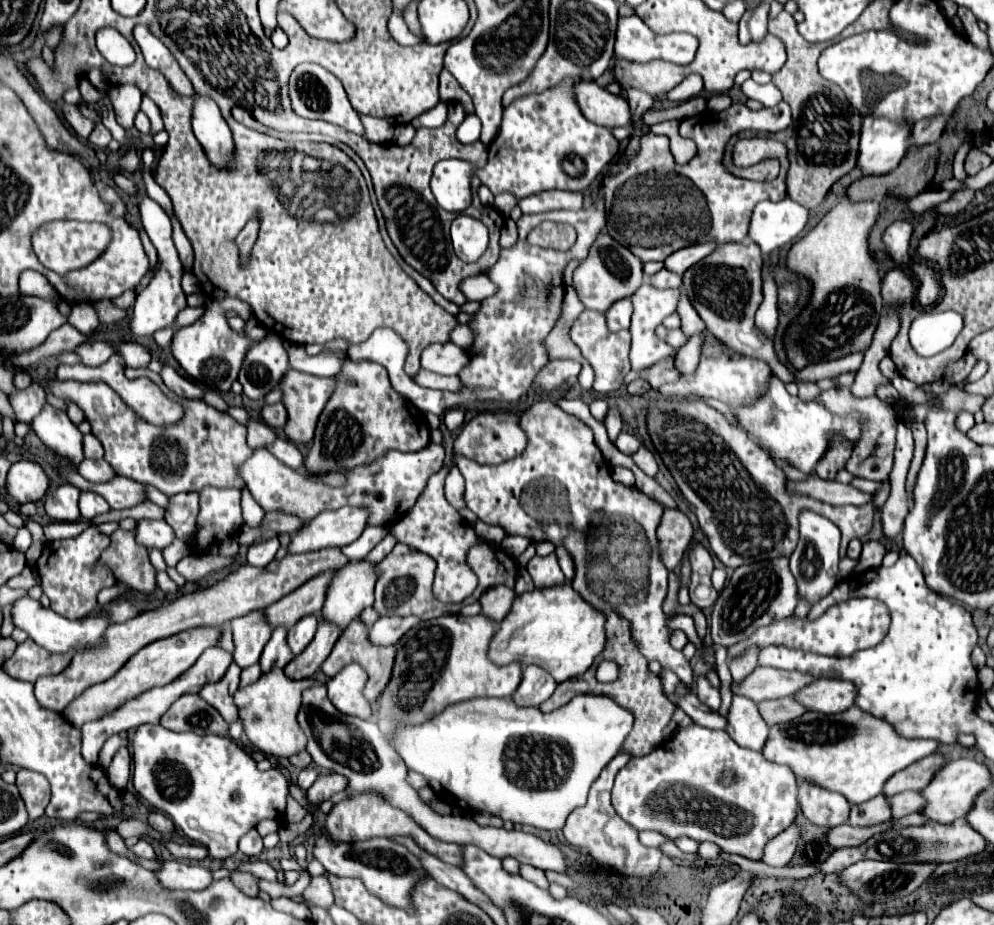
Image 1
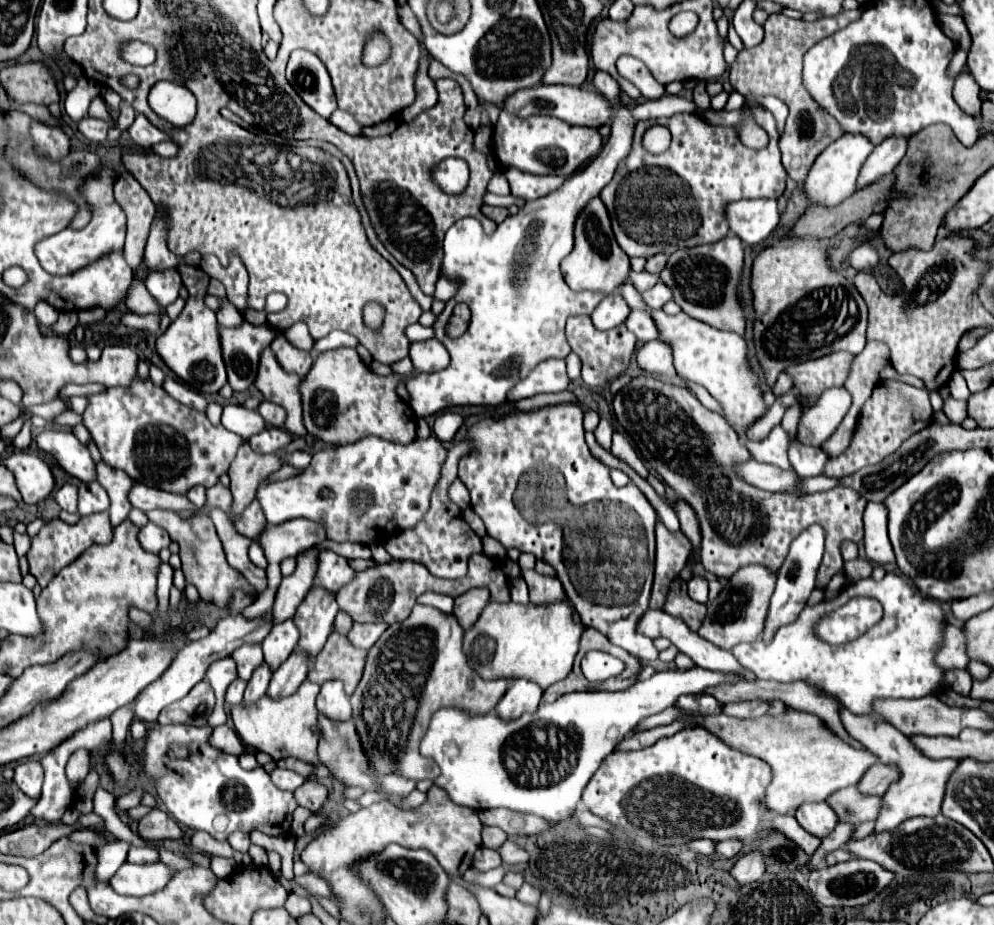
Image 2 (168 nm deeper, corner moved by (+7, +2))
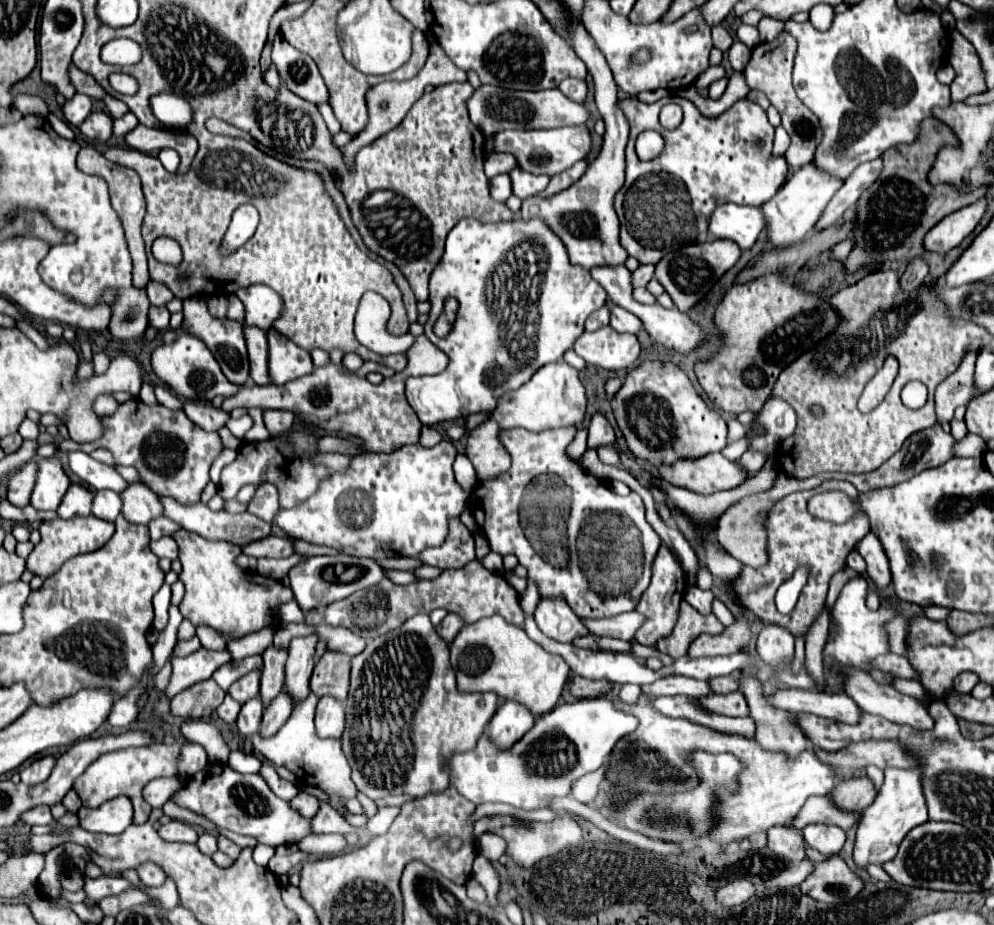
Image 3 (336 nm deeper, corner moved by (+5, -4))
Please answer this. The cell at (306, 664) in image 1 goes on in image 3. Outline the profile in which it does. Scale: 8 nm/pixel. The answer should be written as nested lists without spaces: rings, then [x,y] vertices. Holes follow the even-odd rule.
[[[283,690],[283,694],[279,694],[279,698],[275,698],[275,702],[271,702],[269,708],[265,708],[259,734],[261,734],[263,738],[269,738],[269,736],[277,734],[277,730],[279,730],[279,728],[287,722],[287,718],[291,716],[291,710],[293,710],[291,696]]]

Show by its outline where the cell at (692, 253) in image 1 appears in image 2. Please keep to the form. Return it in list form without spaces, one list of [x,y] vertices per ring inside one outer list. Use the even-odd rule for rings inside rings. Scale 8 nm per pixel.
[[[657,254],[657,256],[653,256],[653,258],[649,258],[649,260],[647,260],[645,270],[647,270],[647,272],[653,272],[653,274],[659,274],[659,272],[665,268],[667,260],[669,260],[669,256],[667,256],[667,254]]]

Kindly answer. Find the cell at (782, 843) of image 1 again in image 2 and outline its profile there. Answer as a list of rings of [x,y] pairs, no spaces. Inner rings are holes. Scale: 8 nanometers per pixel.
[[[751,850],[747,854],[743,854],[735,866],[731,868],[733,878],[739,884],[749,884],[749,882],[757,882],[763,874],[765,874],[765,856],[761,850]]]

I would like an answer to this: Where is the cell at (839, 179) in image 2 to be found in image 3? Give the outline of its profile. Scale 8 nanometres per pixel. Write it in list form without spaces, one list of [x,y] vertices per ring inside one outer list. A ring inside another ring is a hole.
[[[805,164],[799,172],[795,172],[791,180],[787,180],[781,186],[781,190],[761,206],[765,218],[767,242],[771,244],[771,248],[787,248],[805,238],[819,220],[823,206],[827,206],[827,202],[831,200],[835,190],[839,190],[841,184],[843,182],[839,182],[837,178],[827,178],[821,170],[815,170],[815,166],[811,164]]]

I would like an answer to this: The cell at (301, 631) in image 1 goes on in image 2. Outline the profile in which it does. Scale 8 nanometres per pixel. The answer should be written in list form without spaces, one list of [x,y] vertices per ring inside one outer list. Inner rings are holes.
[[[293,620],[275,624],[273,632],[261,642],[267,664],[273,670],[277,670],[279,664],[283,664],[289,658],[289,654],[297,648],[297,642],[299,642],[299,628],[293,624]]]

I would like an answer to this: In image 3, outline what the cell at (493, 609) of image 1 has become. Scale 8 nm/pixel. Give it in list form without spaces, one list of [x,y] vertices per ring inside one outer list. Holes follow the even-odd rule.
[[[447,614],[447,616],[435,626],[437,634],[439,634],[447,644],[455,638],[455,634],[457,634],[461,628],[463,628],[463,620],[461,620],[457,614]]]

